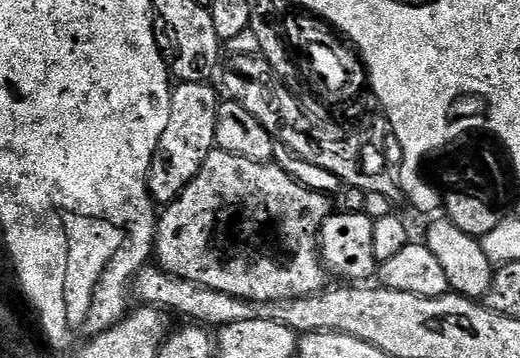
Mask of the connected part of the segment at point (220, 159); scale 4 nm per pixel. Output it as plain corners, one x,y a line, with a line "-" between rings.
216,147
211,154
207,154
207,162
203,162
203,170
199,170
199,174
195,174
195,178
187,186
187,190
183,190
180,198
174,200
162,211
165,213
160,213
157,216
157,233
153,239
155,260
164,271
171,273
172,276
182,276
185,280
195,282
202,288
231,294
235,298
249,300
253,304
266,304
272,300
294,300
300,296
312,296
326,287
327,269
321,259
319,237
325,219
333,215
334,211
335,205
323,193
316,192
315,189
308,188
305,184
300,184
287,169
280,168
277,162
252,160
246,156
231,154
227,150

